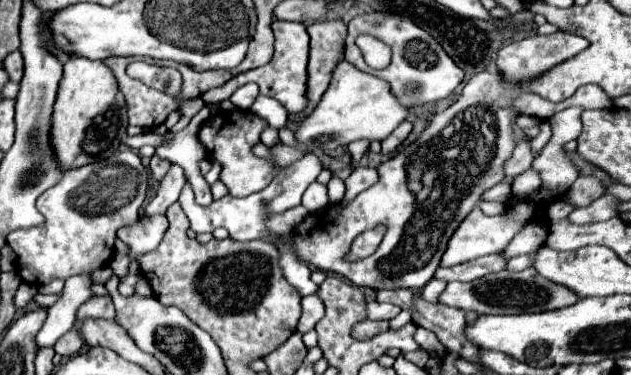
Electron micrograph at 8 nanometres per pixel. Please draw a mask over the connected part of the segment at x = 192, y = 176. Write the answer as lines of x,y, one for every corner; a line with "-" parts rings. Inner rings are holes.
205,105
190,121
189,125
179,133
167,131
164,136
167,142
163,147
157,147
157,157
169,159
171,163
179,163
185,169
187,179
193,185
195,201
199,205
211,205
215,199
211,195
211,185
203,179
199,171
199,161
207,157
205,147
199,143
197,131
202,123
211,117
210,109

